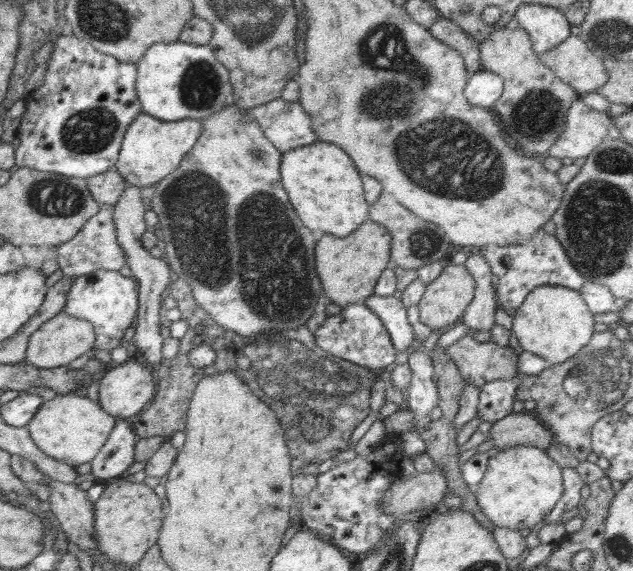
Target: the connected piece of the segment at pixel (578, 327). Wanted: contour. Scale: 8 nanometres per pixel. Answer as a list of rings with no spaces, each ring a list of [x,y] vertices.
[[[538,286],[511,315],[511,332],[518,339],[519,345],[526,352],[541,356],[548,364],[566,362],[586,346],[595,333],[594,314],[582,296],[562,286]]]

